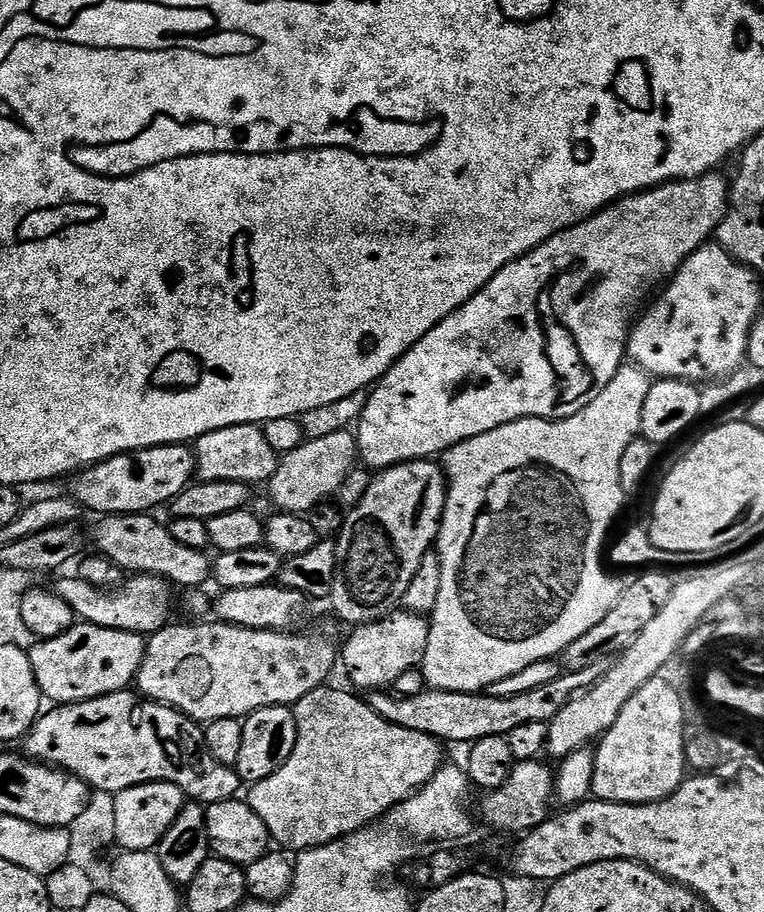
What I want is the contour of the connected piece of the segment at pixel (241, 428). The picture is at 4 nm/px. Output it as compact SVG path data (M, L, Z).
M239 424L226 426L222 430L210 430L194 441L196 453L195 479L199 482L242 482L249 486L268 482L281 457L266 442L266 434L259 424Z

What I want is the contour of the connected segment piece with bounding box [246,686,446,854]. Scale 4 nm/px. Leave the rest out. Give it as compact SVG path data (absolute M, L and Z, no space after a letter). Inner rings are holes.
M325 686L323 688L315 688L310 694L306 694L292 708L292 713L296 719L296 741L294 742L294 750L290 750L290 758L286 758L286 762L282 762L282 766L278 766L278 770L274 770L274 774L270 774L270 778L262 778L262 782L251 785L247 789L246 803L254 810L254 814L258 814L258 818L262 818L262 822L266 822L266 830L269 837L273 841L276 840L281 849L289 850L293 848L293 853L299 854L305 852L307 848L317 848L323 844L329 844L335 840L339 840L341 836L349 836L351 832L358 832L361 828L367 828L369 824L376 823L377 820L387 816L392 808L397 808L403 800L408 800L418 789L424 788L430 782L430 778L434 778L434 774L445 763L446 757L442 749L441 741L435 740L430 734L422 734L418 730L406 730L402 726L394 726L394 722L386 722L386 718L382 718L377 714L367 699L360 700L355 691L347 690L343 692L340 688L331 688Z

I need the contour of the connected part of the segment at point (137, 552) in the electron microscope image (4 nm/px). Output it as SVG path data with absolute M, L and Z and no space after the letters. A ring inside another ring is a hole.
M121 514L108 516L96 528L96 548L99 555L113 560L128 574L161 576L169 585L181 584L184 590L203 589L212 574L212 560L207 551L182 546L174 542L167 527L159 524L152 514Z

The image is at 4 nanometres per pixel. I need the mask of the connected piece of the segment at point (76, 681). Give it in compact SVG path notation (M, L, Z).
M77 622L70 630L58 634L54 638L37 642L28 652L28 657L34 670L34 678L40 687L41 697L48 699L49 696L53 700L51 703L59 706L86 702L94 698L102 698L106 694L125 691L131 685L128 683L131 680L133 683L139 677L145 647L146 640L141 633Z

